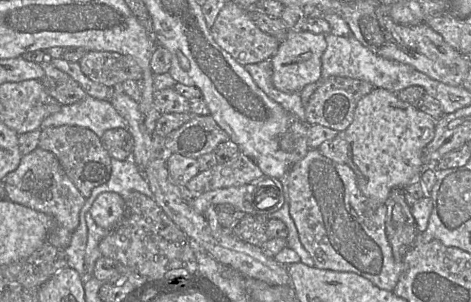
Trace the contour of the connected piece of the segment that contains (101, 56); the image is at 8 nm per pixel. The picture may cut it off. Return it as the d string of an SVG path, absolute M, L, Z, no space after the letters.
M89 51L78 61L81 71L93 82L109 88L125 80L139 80L142 70L130 56L108 51Z

